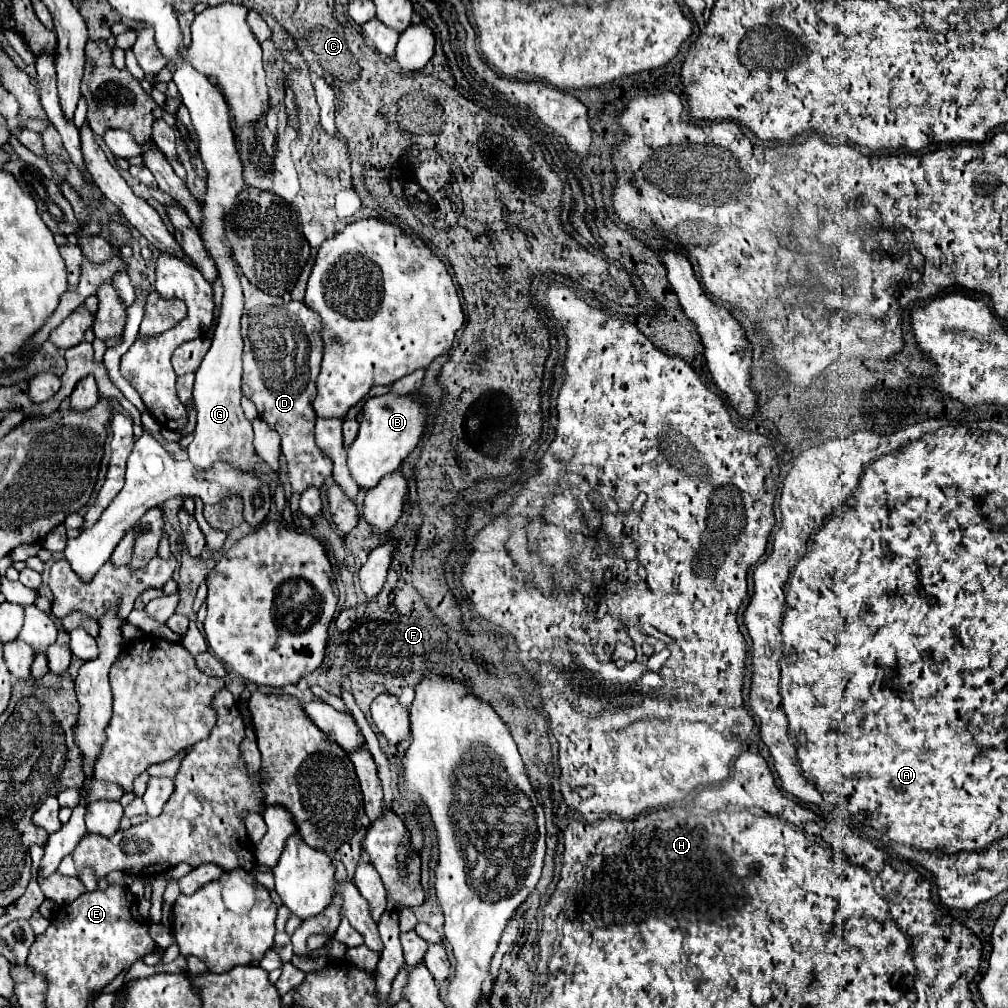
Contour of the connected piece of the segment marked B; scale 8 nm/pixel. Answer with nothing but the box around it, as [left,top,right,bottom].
[348,393,426,489]

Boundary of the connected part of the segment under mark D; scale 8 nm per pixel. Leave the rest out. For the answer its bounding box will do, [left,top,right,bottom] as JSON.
[240,275,332,513]

